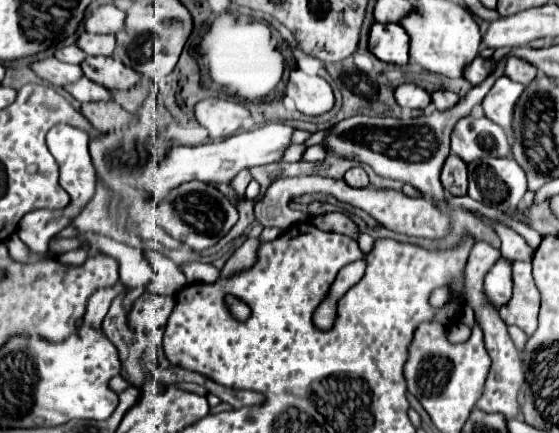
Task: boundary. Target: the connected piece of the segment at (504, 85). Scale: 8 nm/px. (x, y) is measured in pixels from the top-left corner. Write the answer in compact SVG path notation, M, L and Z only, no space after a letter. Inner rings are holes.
M501 76L481 102L485 116L495 124L499 124L507 134L511 132L513 104L517 102L517 96L521 96L523 90L525 90L523 84L513 84L513 80L509 80L507 76Z

